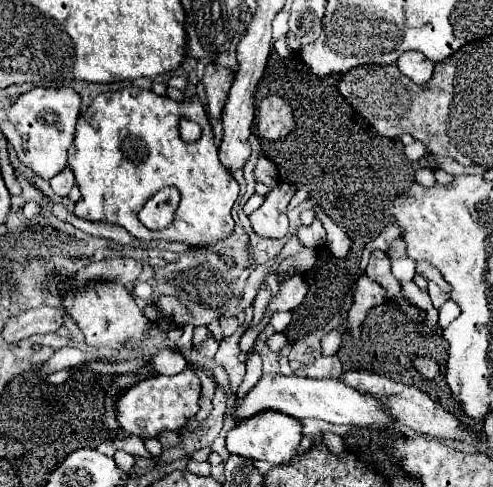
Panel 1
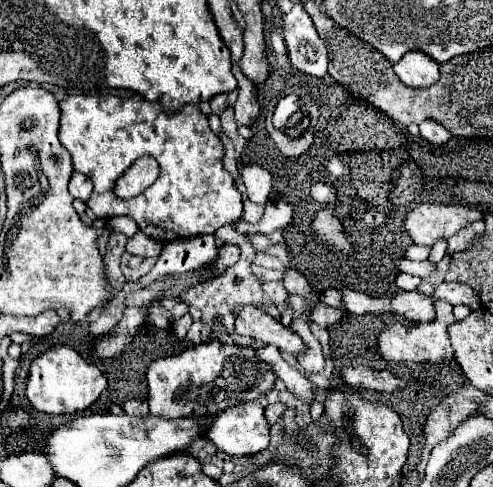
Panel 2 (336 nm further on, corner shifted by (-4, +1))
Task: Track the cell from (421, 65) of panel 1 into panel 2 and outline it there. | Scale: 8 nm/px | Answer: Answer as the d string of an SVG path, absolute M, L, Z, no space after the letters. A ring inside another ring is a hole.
M407 52L393 64L393 72L409 88L427 88L439 80L439 64L423 52Z

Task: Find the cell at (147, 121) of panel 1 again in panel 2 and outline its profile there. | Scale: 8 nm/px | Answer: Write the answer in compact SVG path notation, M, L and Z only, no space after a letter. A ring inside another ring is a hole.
M67 96L59 102L61 110L61 128L59 140L73 156L73 168L93 180L93 194L87 200L87 206L99 218L115 218L115 216L131 216L137 220L143 234L159 240L171 242L175 238L191 238L201 234L215 234L225 224L231 224L241 218L243 202L241 192L235 188L235 182L227 170L223 170L223 142L211 132L207 116L201 114L197 104L187 104L179 114L165 114L159 102L143 102L139 96L117 98L117 96ZM153 156L159 166L159 178L143 190L131 202L121 202L113 194L115 180L139 158Z

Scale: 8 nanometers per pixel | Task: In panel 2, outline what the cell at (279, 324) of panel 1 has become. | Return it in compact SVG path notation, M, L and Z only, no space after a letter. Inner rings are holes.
M282 402L269 404L267 408L265 408L265 414L267 414L267 422L269 422L269 426L273 426L273 424L279 420L279 416L283 414L283 410L285 410L285 405Z

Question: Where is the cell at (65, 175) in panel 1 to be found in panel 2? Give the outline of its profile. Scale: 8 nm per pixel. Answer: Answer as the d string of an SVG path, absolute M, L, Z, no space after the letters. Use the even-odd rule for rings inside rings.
M73 172L71 182L69 182L69 192L71 192L71 196L73 196L73 198L87 202L87 198L89 198L89 196L91 196L91 192L93 192L91 178L83 176L81 172Z

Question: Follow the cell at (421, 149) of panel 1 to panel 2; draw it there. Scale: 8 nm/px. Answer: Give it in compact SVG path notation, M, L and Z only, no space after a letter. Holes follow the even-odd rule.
M425 120L425 122L421 122L421 124L419 124L419 130L421 130L421 136L423 136L425 140L429 140L431 144L445 144L445 142L451 138L449 130L443 128L443 126L441 126L439 122L435 122L435 120Z

